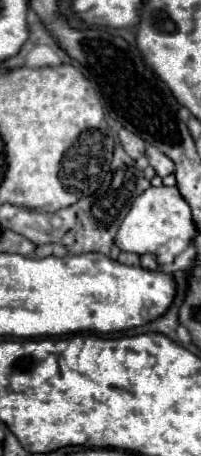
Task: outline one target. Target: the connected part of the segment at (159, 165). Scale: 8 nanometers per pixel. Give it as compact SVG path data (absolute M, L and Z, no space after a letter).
M149 146L149 148L147 148L147 160L149 160L149 164L155 168L155 172L157 172L161 178L165 178L165 176L169 176L169 174L175 172L173 160L167 158L167 156L165 156L159 148L155 148L155 146Z

